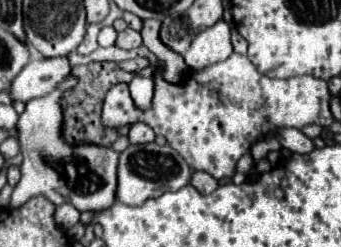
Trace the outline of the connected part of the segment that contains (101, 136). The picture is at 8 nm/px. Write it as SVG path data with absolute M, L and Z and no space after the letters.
M91 62L85 66L73 66L73 72L79 78L79 84L71 90L65 90L61 96L61 108L63 108L63 126L73 128L73 142L75 144L99 144L99 146L111 146L119 134L115 130L109 130L101 124L101 104L107 94L107 90L113 84L129 82L133 74L123 72L115 62Z

